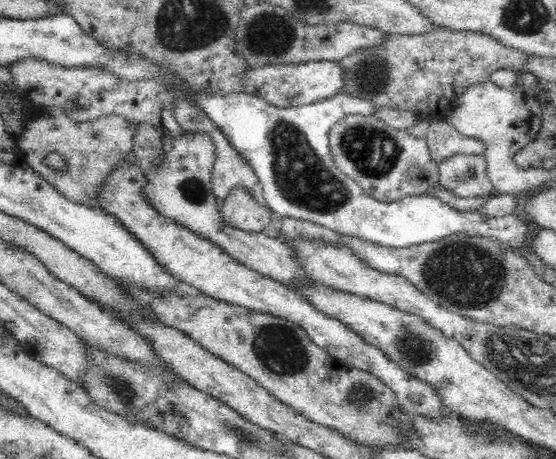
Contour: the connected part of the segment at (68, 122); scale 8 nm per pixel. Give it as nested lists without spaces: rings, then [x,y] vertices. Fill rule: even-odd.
[[[43,107],[41,116],[26,126],[18,140],[18,148],[23,159],[67,200],[90,206],[93,198],[98,196],[105,176],[119,164],[119,160],[132,155],[135,146],[133,127],[134,124],[120,114],[109,114],[93,120],[75,120],[62,108]],[[51,153],[57,153],[65,159],[65,170],[56,170],[46,163]]]

